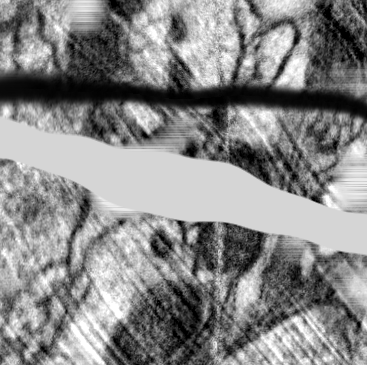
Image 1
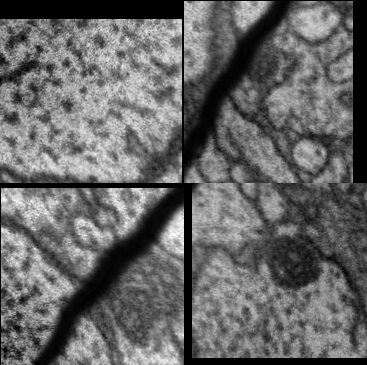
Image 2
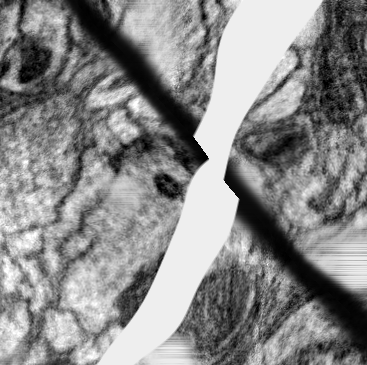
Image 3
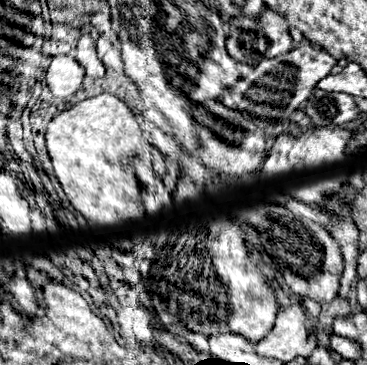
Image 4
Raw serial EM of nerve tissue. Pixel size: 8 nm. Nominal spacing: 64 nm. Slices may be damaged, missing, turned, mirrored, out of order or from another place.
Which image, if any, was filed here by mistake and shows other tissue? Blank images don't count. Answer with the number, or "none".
2

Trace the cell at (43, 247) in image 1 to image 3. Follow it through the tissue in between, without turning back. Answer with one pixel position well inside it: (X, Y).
(8, 188)

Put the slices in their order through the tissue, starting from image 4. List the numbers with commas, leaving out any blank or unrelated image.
4, 1, 3

